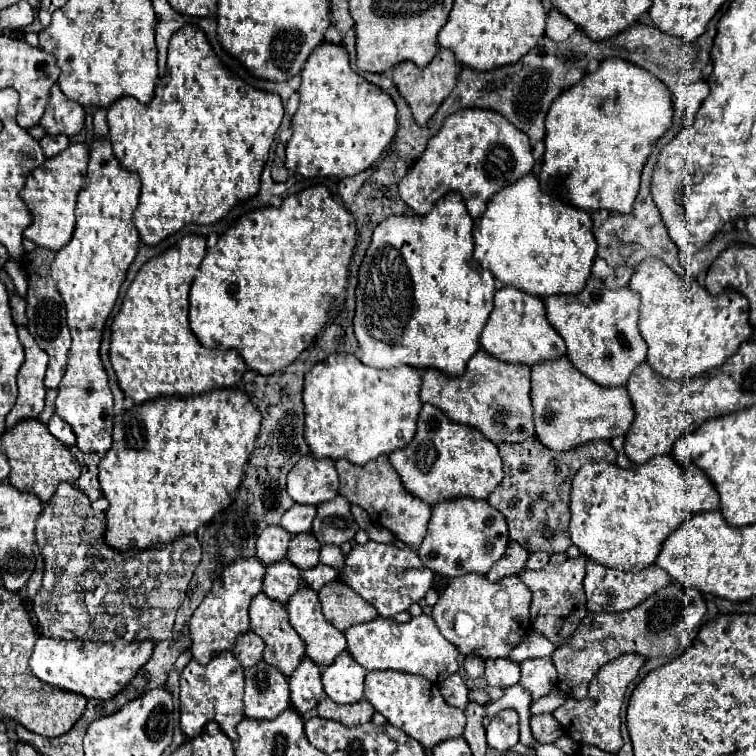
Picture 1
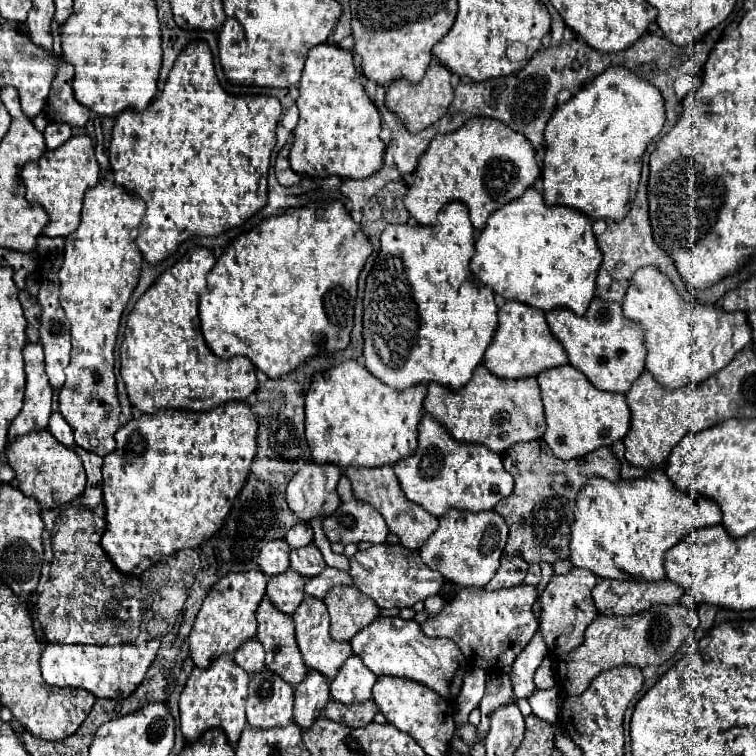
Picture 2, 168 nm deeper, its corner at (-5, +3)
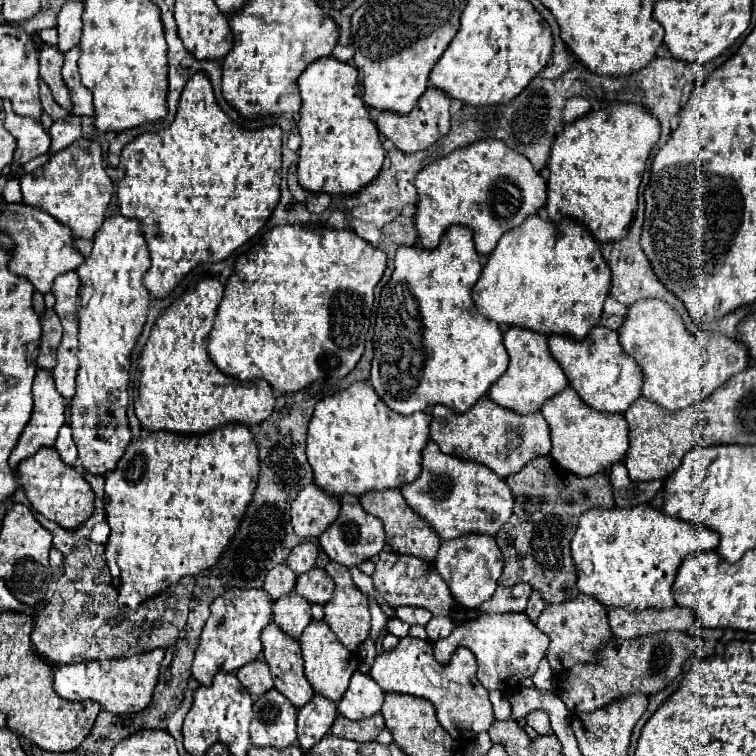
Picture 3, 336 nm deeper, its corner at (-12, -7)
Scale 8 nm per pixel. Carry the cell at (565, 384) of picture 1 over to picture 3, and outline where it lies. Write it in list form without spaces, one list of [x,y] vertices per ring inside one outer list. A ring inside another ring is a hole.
[[[568,385],[560,395],[548,399],[540,413],[544,415],[552,435],[552,459],[578,477],[590,477],[608,471],[614,463],[620,463],[628,451],[628,425],[622,415],[596,413],[582,403],[576,391]]]

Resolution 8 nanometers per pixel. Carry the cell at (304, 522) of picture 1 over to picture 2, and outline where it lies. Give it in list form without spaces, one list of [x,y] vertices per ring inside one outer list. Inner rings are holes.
[[[299,521],[297,525],[293,525],[293,529],[289,529],[289,533],[285,535],[285,541],[293,549],[309,545],[313,541],[313,529],[311,529],[311,525],[307,521]]]

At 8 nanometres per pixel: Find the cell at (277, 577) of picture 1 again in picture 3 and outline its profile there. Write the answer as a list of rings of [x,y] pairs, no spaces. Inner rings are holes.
[[[294,591],[274,603],[274,623],[292,639],[300,639],[302,631],[308,627],[310,621],[312,617],[308,601]]]

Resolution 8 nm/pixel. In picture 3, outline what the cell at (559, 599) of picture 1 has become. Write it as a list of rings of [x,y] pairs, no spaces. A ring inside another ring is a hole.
[[[580,595],[568,603],[544,607],[544,611],[540,613],[540,617],[536,621],[536,627],[542,633],[546,633],[550,639],[546,659],[550,663],[550,669],[554,671],[554,675],[564,673],[568,667],[572,667],[576,663],[596,663],[598,661],[598,653],[612,639],[612,631],[610,631],[606,613],[608,613],[606,607],[588,595]]]

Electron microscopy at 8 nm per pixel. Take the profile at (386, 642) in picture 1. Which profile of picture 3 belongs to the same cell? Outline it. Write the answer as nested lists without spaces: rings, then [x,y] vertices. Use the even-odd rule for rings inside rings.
[[[404,637],[400,639],[396,649],[384,651],[376,657],[370,677],[386,693],[404,693],[430,701],[436,707],[440,725],[456,741],[472,741],[478,733],[488,731],[488,727],[494,721],[488,691],[476,679],[476,659],[464,647],[460,647],[452,655],[450,665],[440,665],[432,655],[432,643],[428,639],[422,641],[422,639]]]

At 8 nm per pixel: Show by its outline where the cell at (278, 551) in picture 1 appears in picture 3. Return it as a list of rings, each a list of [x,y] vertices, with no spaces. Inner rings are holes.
[[[280,563],[272,571],[268,571],[268,575],[264,579],[264,591],[268,593],[268,597],[272,601],[276,601],[282,595],[292,593],[294,583],[296,583],[296,575],[292,575],[292,571],[290,571],[290,567],[286,563]]]

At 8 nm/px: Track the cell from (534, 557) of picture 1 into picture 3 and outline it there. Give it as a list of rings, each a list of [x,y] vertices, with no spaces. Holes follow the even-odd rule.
[[[534,591],[532,593],[532,597],[530,597],[530,601],[528,601],[528,609],[526,609],[526,615],[528,615],[528,619],[532,619],[532,623],[536,623],[536,619],[538,619],[538,615],[542,613],[542,609],[546,607],[546,601]]]

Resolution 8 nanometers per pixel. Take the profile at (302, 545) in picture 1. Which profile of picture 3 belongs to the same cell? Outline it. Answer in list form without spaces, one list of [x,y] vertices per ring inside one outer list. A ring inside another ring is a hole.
[[[318,567],[300,575],[296,581],[296,593],[302,595],[308,603],[318,603],[318,605],[328,603],[328,599],[332,599],[332,591],[334,591],[332,579],[324,569]]]

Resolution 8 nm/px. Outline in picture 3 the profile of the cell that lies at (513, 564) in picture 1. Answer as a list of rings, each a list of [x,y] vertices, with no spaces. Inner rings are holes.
[[[520,583],[518,587],[498,587],[494,597],[480,605],[480,611],[484,613],[522,613],[526,611],[530,595],[532,595],[532,589],[528,589],[526,583]]]

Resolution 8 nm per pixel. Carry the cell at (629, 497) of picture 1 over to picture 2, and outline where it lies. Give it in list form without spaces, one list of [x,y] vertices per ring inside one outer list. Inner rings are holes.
[[[663,469],[635,481],[589,477],[577,495],[575,523],[571,527],[571,561],[599,577],[659,581],[665,577],[665,551],[679,543],[687,533],[717,523],[721,523],[719,505],[713,499],[693,499],[687,493],[677,491]]]

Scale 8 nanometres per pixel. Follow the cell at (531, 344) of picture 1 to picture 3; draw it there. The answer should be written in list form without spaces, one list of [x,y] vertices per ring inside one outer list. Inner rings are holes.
[[[510,327],[504,333],[504,347],[510,355],[510,365],[506,373],[490,387],[490,393],[488,393],[488,397],[496,401],[496,405],[504,409],[512,409],[520,415],[536,413],[544,405],[544,401],[548,401],[568,385],[564,371],[556,367],[556,361],[548,351],[546,335],[540,335],[522,327]]]

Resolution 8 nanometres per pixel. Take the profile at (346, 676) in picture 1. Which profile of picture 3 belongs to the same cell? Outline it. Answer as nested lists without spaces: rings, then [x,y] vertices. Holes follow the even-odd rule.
[[[356,671],[350,679],[350,687],[338,703],[338,713],[350,721],[360,721],[376,715],[382,709],[384,691],[366,673]]]

